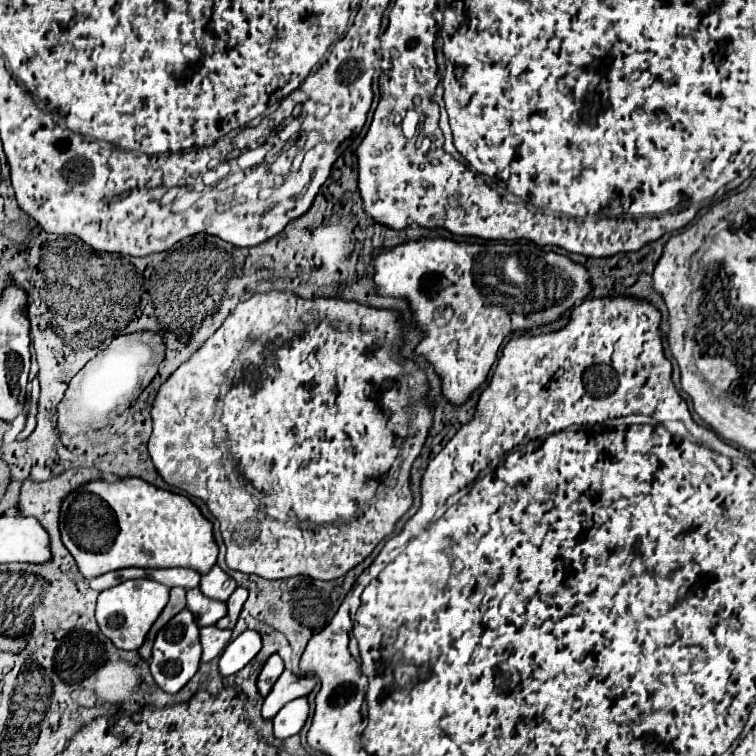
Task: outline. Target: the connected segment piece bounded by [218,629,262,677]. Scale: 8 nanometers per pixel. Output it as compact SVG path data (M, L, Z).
M246 629L242 635L238 635L234 641L230 641L224 649L224 653L218 659L218 671L222 677L234 675L240 671L262 647L262 639L258 631Z

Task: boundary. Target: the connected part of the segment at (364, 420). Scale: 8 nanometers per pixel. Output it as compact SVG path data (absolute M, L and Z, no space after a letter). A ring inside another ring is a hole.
M256 293L244 303L240 303L236 307L236 311L222 323L222 327L208 339L208 343L202 345L202 349L198 349L198 353L194 353L188 361L180 365L170 375L170 379L166 383L162 383L162 387L154 399L154 405L152 405L154 431L148 441L148 451L150 451L152 463L168 485L174 485L194 497L200 497L208 505L212 515L220 521L222 539L228 549L226 563L230 569L236 569L242 573L256 573L264 579L282 579L282 577L292 577L292 575L302 573L312 579L328 581L334 577L342 577L348 569L352 569L364 557L368 557L386 535L392 533L394 523L412 505L413 499L409 489L411 467L420 455L433 423L432 409L424 403L424 397L428 391L426 376L420 370L415 371L413 375L404 371L404 359L398 355L398 347L400 347L400 325L398 325L396 313L392 313L392 311L364 307L364 305L342 301L342 299L306 301L306 299L296 297L294 293ZM227 393L228 417L224 417L221 422L228 429L227 436L220 443L229 443L229 450L220 447L220 443L214 441L214 429L210 427L210 422L214 418L220 419L223 399ZM412 424L416 433L414 436L410 435ZM408 449L412 449L411 455L406 453ZM226 459L236 463L234 467L238 470L238 479L230 479L228 473L224 471ZM396 465L398 465L398 479L396 477L392 479L392 473L396 473L392 469Z

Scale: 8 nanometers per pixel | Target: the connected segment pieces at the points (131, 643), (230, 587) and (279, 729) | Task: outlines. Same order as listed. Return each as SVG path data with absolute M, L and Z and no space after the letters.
M130 579L116 587L110 587L98 595L96 621L100 631L118 647L118 649L138 649L150 631L152 623L158 619L162 609L168 603L168 587L152 579Z
M214 565L206 575L202 575L200 581L200 591L216 601L228 601L236 587L238 587L236 581L228 573L224 573L218 565Z
M306 697L290 701L272 719L272 723L274 723L274 737L276 739L288 739L288 737L296 735L302 729L306 717L308 717L308 701L306 701Z

